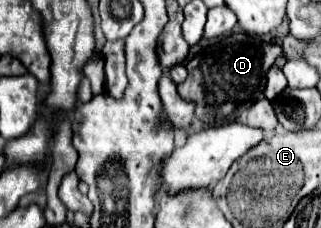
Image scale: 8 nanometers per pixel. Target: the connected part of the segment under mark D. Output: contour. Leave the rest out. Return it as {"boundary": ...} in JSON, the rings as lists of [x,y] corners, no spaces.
{"boundary":[[[247,37],[245,41],[209,41],[203,51],[199,51],[185,67],[189,77],[177,85],[179,95],[185,101],[195,103],[195,117],[205,125],[223,125],[237,121],[237,109],[249,107],[263,95],[267,81],[267,71],[283,49],[275,43],[265,43],[259,37]]]}

